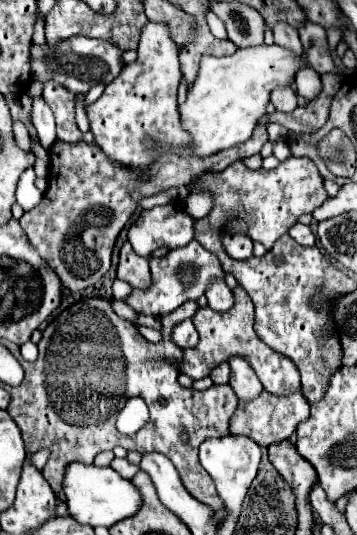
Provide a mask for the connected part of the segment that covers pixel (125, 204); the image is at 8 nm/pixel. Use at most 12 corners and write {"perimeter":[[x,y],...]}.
{"perimeter":[[56,140],[44,198],[20,224],[72,292],[110,270],[140,198],[258,154],[162,156],[142,182],[98,144]]}

